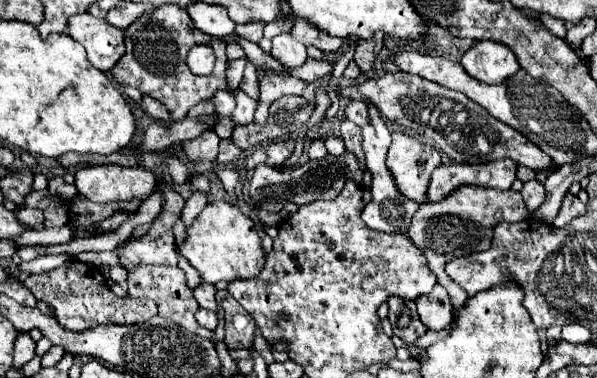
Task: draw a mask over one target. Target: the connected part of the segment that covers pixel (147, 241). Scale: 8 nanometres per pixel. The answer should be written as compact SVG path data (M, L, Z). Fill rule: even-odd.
M157 182L157 190L161 190L163 194L163 208L157 214L157 218L153 220L151 228L141 236L141 238L131 238L127 244L117 246L117 256L119 256L119 266L123 266L125 270L131 270L139 264L153 264L153 266L177 266L177 252L175 252L175 236L171 232L175 220L185 206L183 196L169 186L167 182Z

